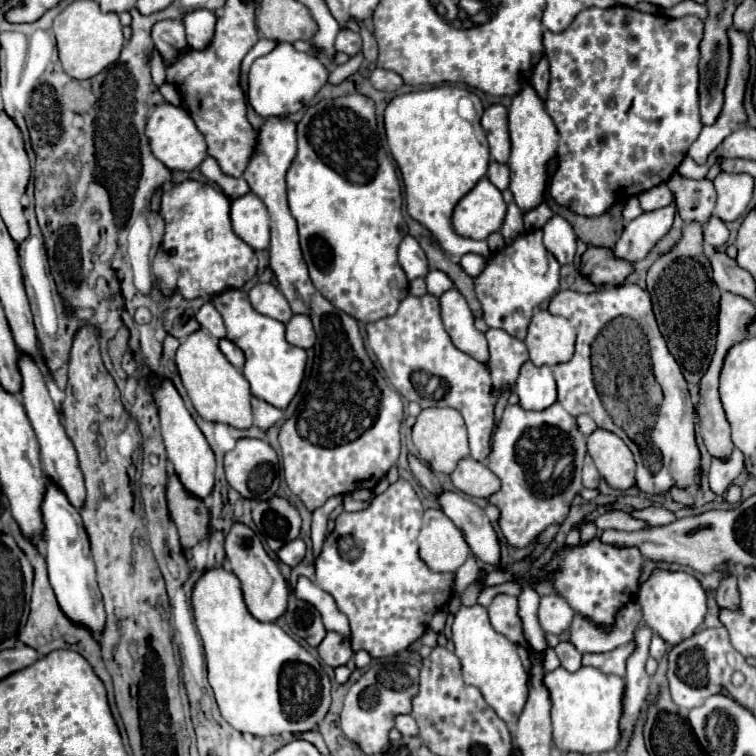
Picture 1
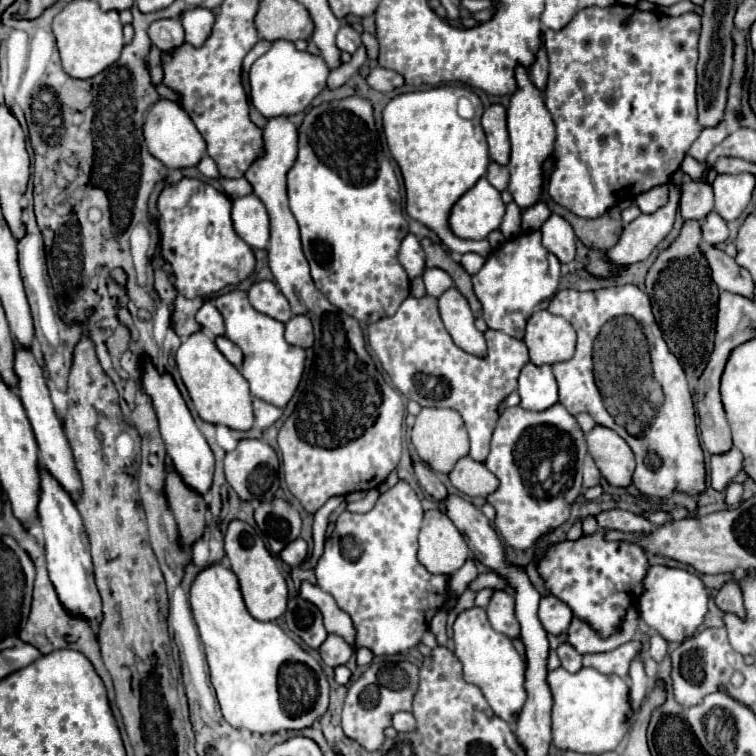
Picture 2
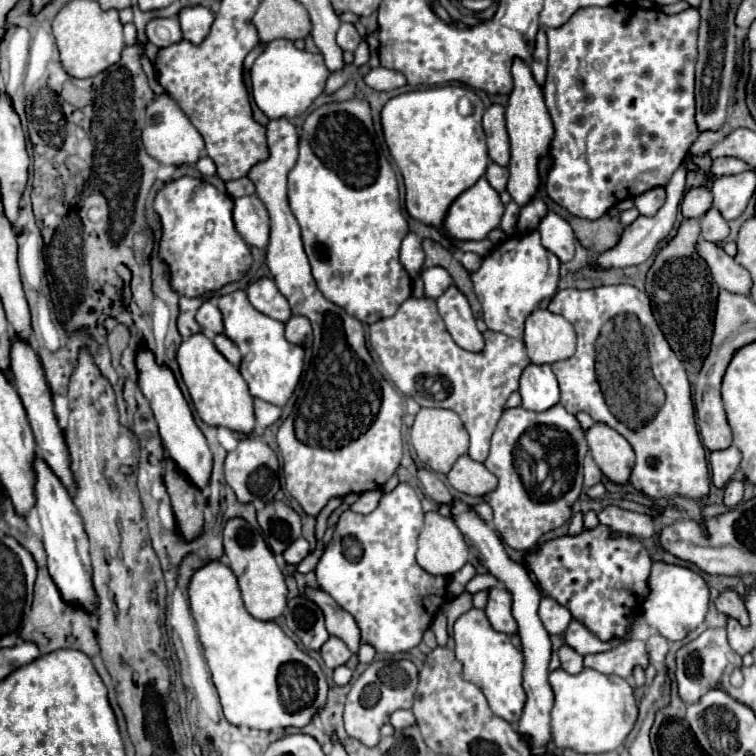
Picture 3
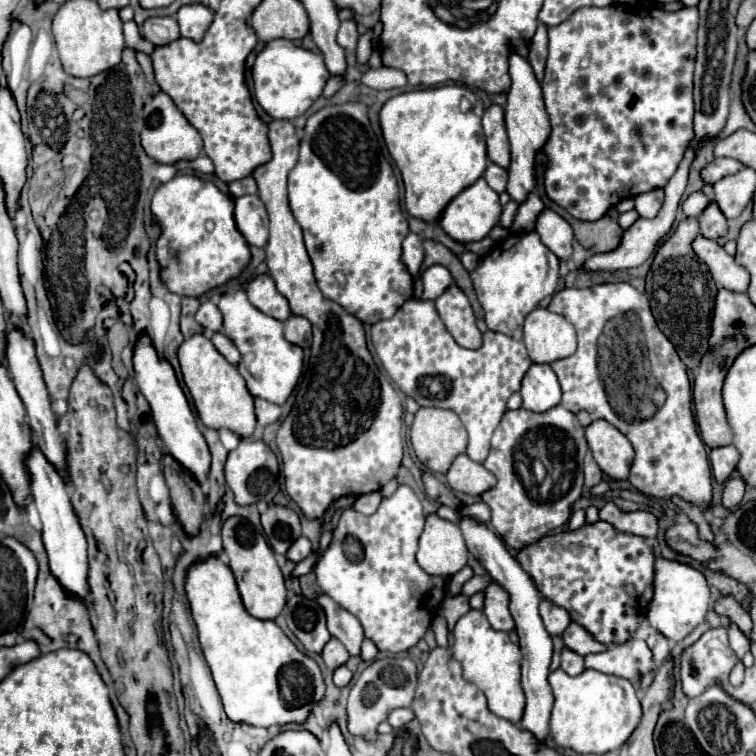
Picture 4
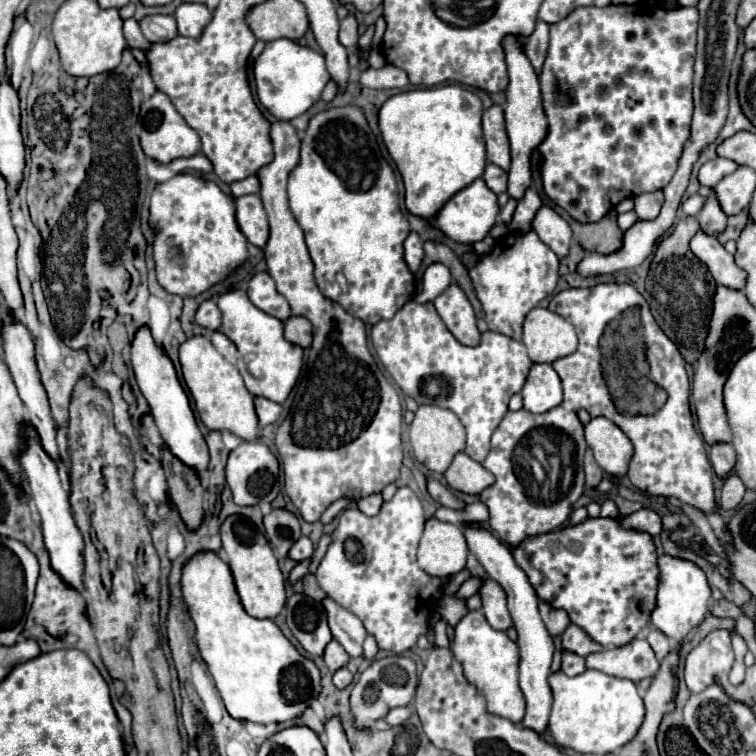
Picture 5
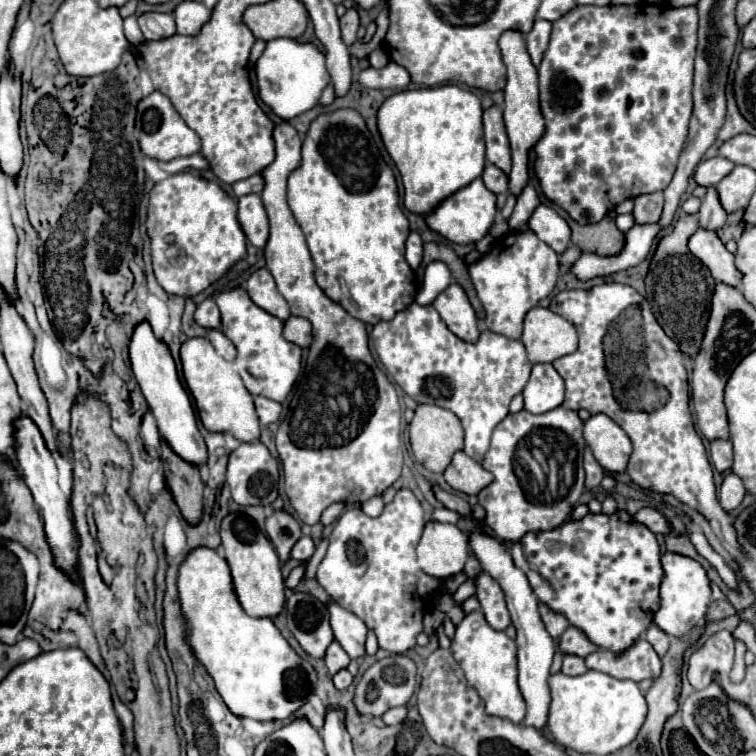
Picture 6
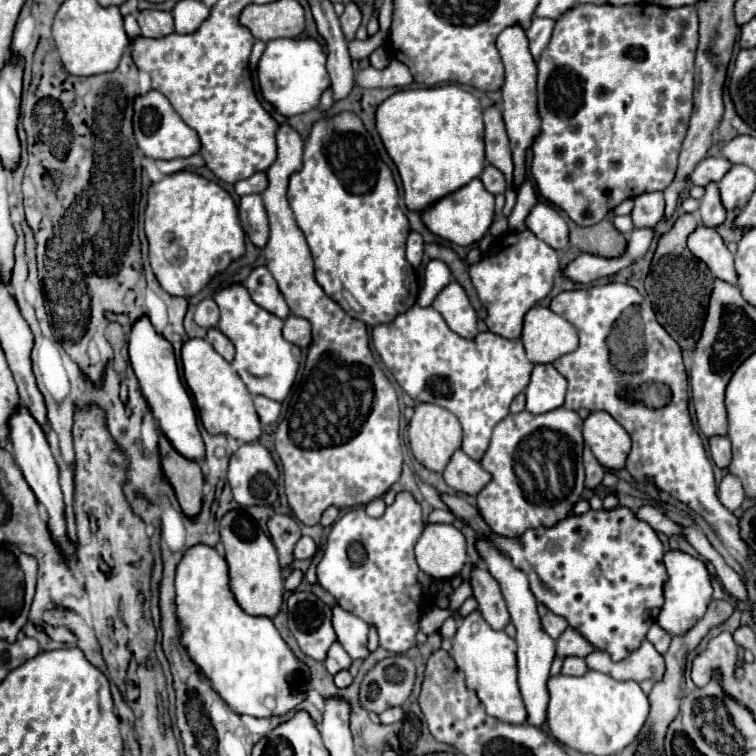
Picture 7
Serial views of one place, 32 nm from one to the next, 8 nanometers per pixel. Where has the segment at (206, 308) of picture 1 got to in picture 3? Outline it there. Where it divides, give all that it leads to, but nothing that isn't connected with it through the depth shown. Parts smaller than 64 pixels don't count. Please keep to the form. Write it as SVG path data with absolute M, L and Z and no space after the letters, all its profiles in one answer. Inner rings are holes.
M206 300L202 306L200 306L200 310L198 310L198 324L202 326L202 328L206 328L206 330L212 330L214 334L220 334L224 328L222 328L222 314L220 314L220 310L210 302L210 300Z

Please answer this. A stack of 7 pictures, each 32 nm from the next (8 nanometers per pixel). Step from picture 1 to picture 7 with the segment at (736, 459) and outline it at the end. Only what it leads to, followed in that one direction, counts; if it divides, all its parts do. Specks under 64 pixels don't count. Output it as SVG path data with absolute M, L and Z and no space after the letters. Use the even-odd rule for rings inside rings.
M710 436L708 446L710 446L710 454L712 454L716 466L726 468L730 464L730 458L732 458L728 436Z

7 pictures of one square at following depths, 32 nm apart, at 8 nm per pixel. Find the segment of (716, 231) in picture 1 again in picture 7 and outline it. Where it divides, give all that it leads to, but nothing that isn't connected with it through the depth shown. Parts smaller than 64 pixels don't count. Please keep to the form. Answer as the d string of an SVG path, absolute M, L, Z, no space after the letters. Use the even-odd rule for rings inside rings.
M716 182L706 186L706 194L700 200L698 214L700 214L702 224L710 226L710 228L714 228L726 220L726 208L720 204L720 190L718 190Z

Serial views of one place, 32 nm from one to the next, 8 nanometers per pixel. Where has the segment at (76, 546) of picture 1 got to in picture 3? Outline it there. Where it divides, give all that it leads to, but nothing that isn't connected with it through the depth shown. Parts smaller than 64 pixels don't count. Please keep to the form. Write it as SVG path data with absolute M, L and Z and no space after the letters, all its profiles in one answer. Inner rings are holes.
M40 456L34 458L32 470L36 476L34 496L36 496L36 508L40 514L40 522L42 522L42 542L44 542L46 554L48 554L50 576L56 582L56 586L66 602L84 606L86 610L92 612L96 608L98 600L96 600L96 594L92 588L92 580L90 580L92 568L90 568L90 554L88 554L88 538L82 528L78 510L74 508L66 486L60 482L60 478L52 472L52 468L48 468L48 464Z

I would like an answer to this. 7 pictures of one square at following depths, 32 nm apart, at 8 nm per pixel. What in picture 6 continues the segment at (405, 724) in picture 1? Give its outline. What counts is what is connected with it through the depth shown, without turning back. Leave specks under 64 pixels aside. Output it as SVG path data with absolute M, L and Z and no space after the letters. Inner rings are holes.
M400 706L400 708L390 708L390 710L382 716L382 722L384 722L384 724L398 724L398 722L402 722L402 720L406 718L406 714L408 714L408 710L406 710L404 706Z

